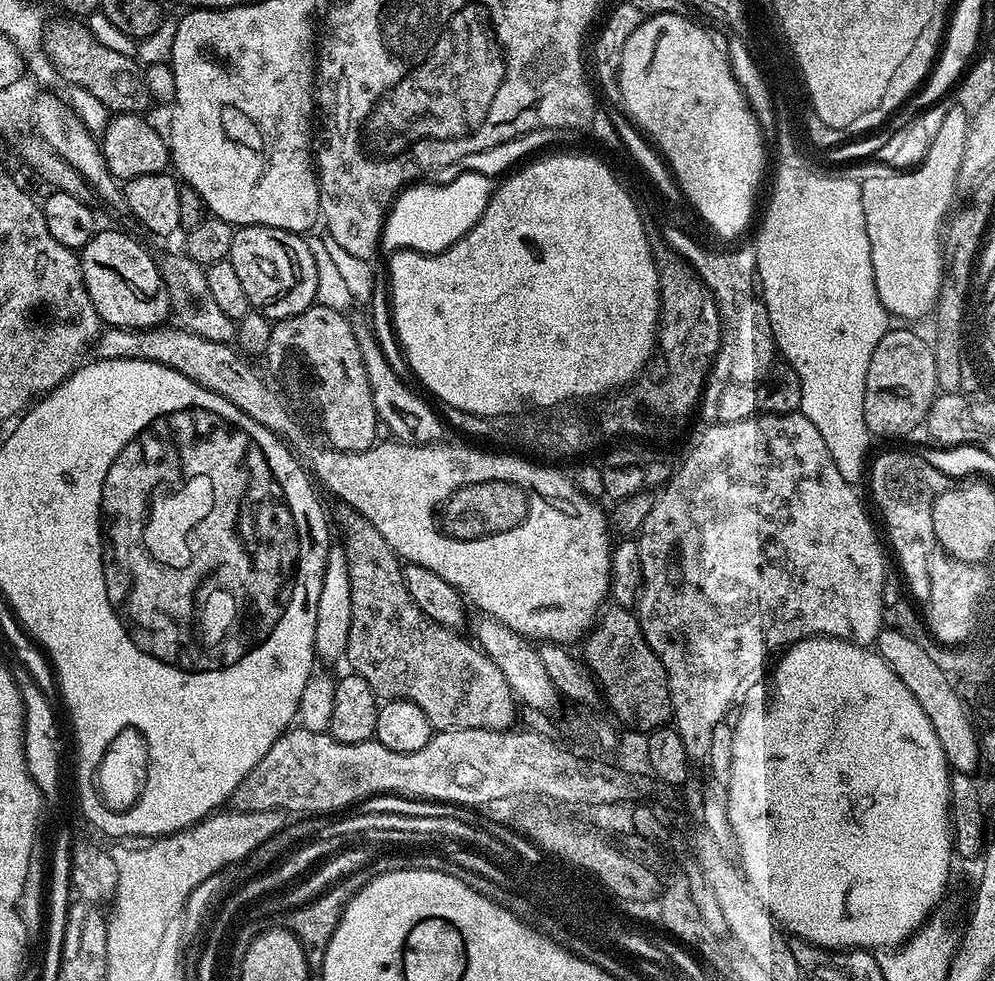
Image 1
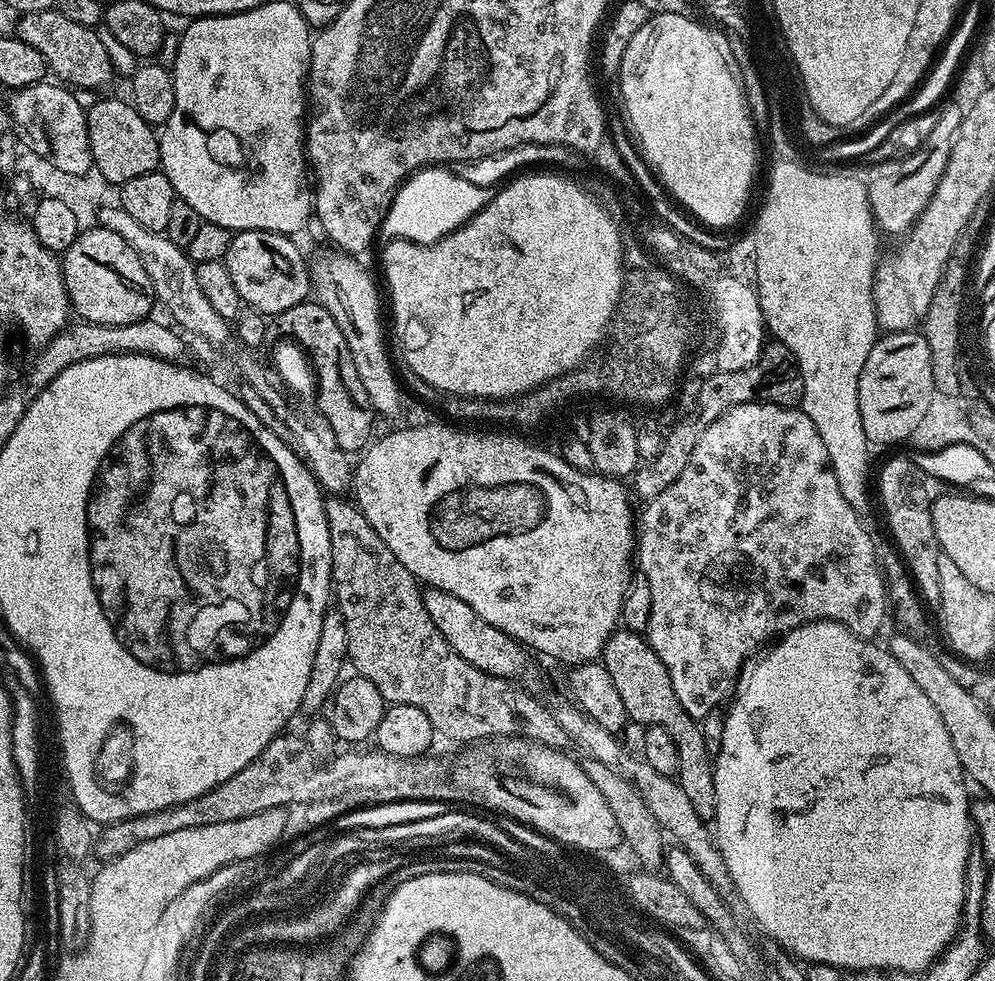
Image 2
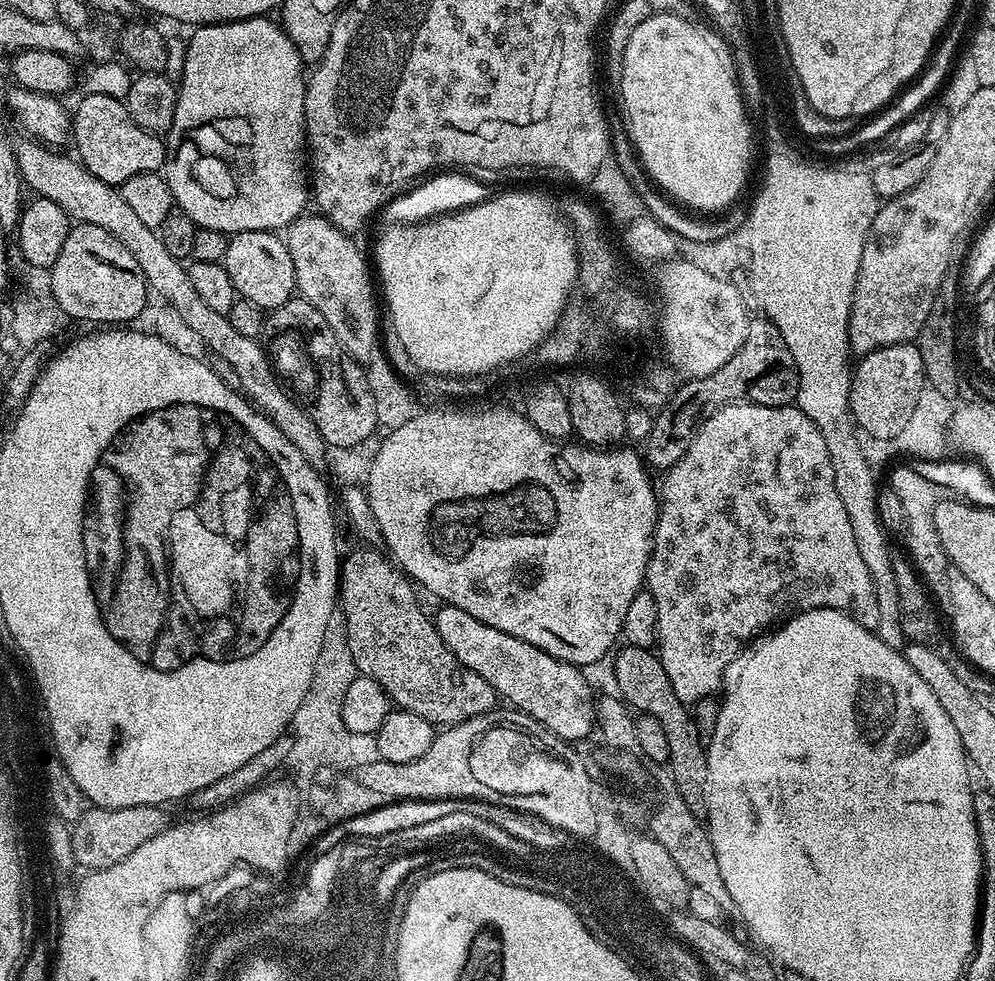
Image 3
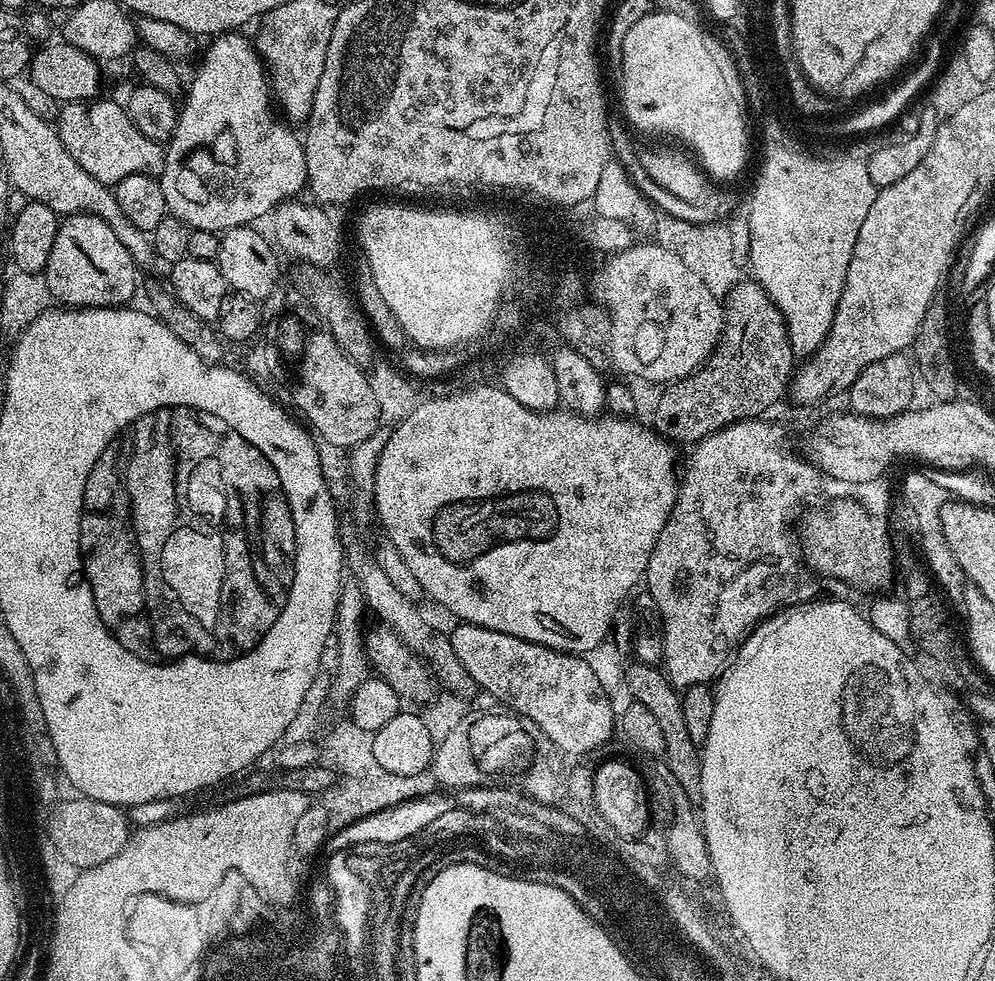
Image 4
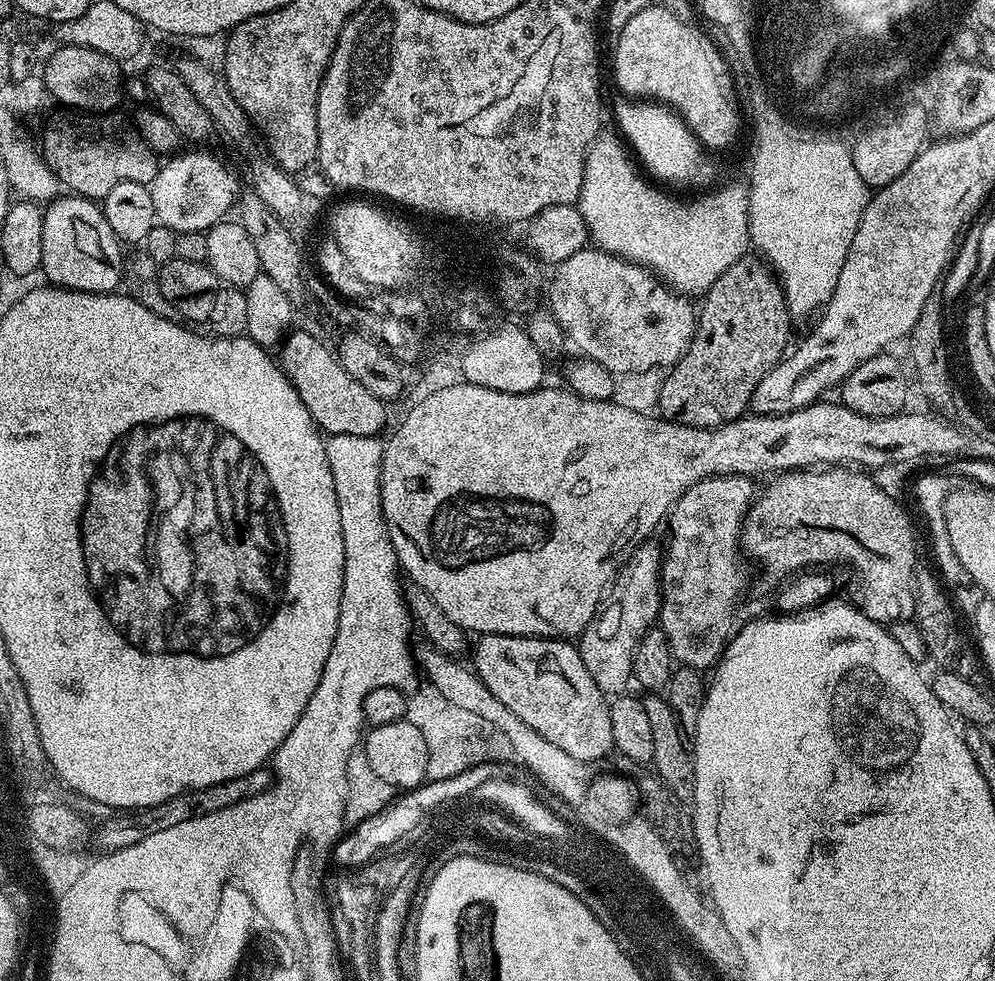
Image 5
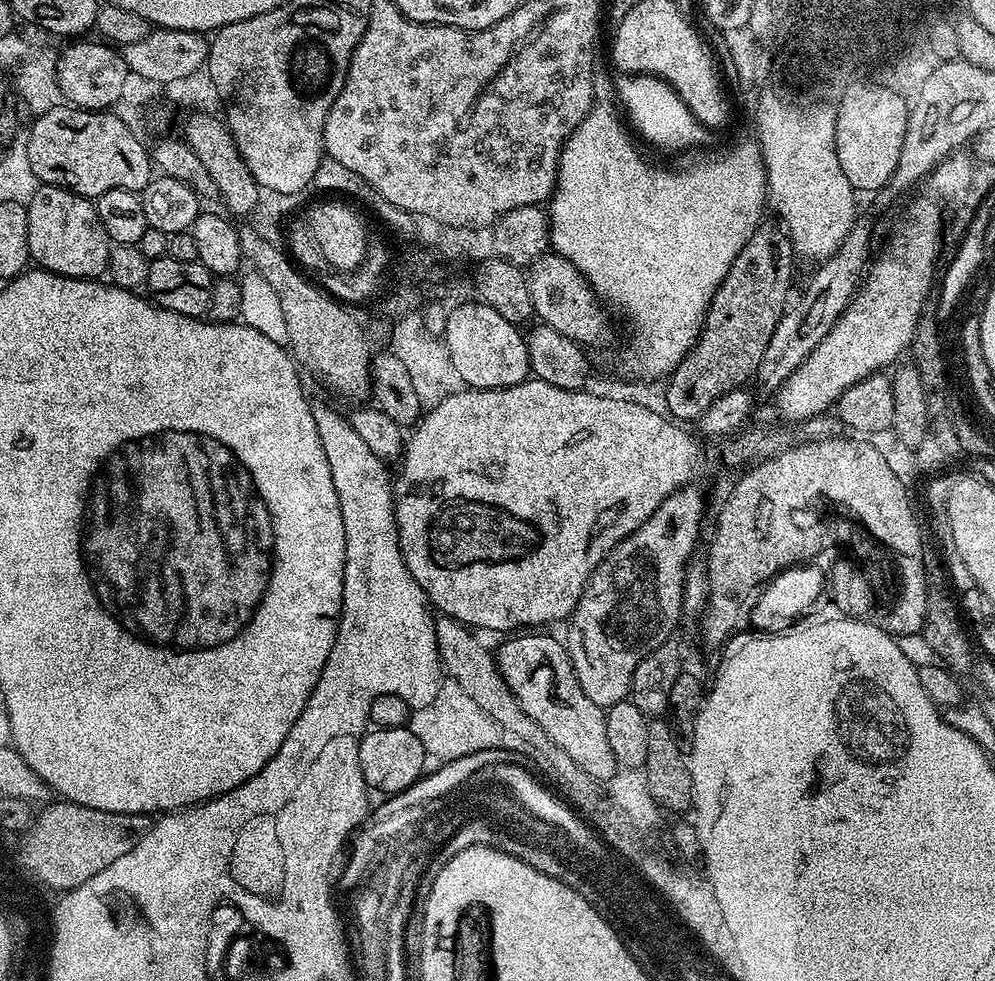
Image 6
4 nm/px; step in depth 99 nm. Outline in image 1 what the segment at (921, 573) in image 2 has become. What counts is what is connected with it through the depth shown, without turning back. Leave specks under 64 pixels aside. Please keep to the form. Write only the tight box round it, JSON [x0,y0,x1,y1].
[870,450,950,602]

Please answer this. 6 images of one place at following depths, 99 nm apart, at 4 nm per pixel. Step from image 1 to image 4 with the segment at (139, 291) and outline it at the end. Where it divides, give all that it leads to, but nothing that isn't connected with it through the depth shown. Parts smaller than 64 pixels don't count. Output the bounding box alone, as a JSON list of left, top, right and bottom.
[42,214,138,308]

